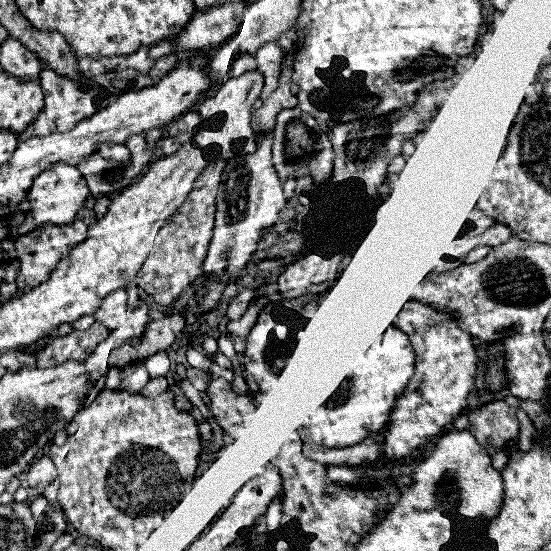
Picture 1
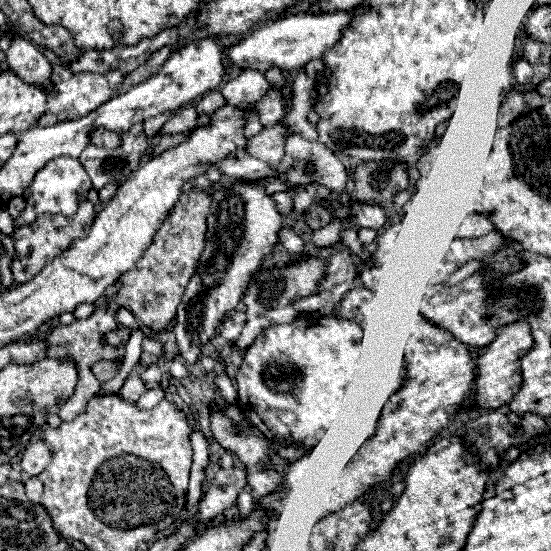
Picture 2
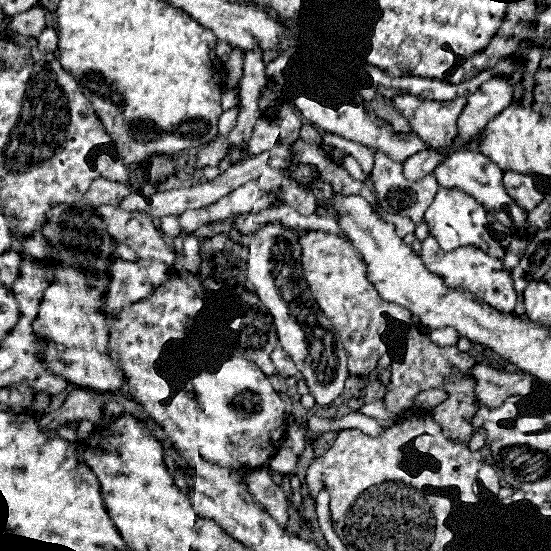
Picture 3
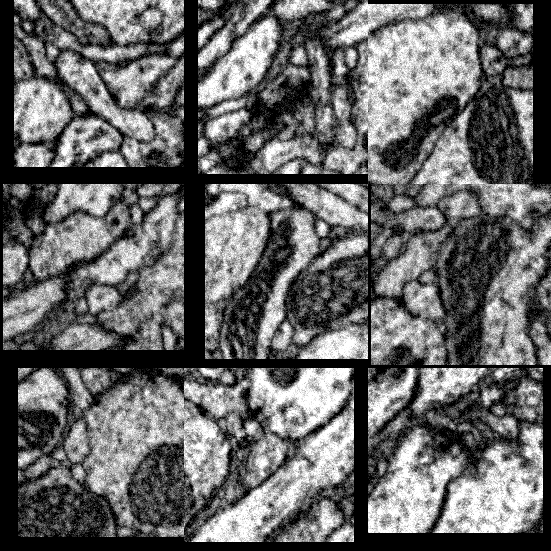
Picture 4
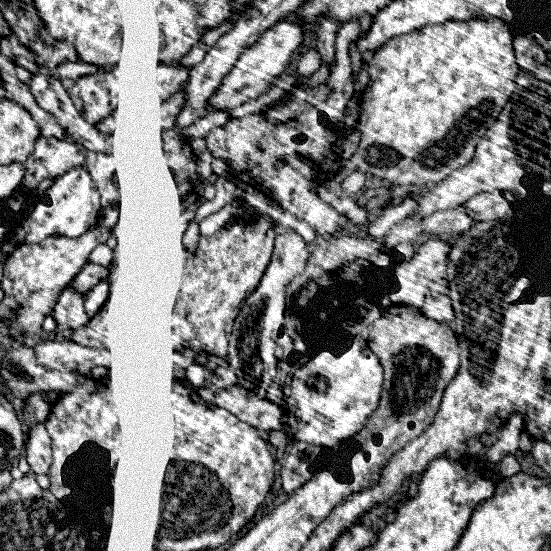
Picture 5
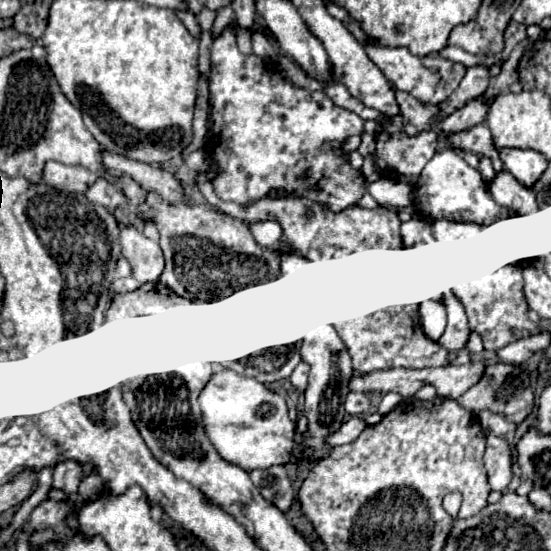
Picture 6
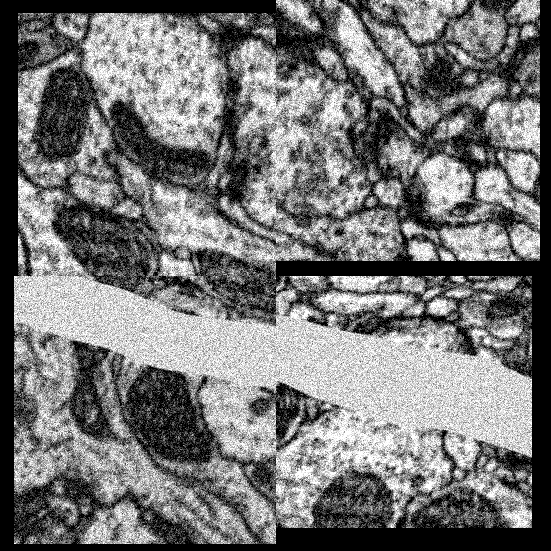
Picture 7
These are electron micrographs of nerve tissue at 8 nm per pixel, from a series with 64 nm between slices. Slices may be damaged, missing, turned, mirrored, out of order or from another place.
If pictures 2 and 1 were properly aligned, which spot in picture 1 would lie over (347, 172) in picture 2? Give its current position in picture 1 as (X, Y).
(329, 140)

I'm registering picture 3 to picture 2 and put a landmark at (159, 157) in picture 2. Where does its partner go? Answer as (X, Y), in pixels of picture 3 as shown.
(355, 190)

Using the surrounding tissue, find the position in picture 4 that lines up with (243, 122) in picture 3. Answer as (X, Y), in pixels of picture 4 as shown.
(326, 132)

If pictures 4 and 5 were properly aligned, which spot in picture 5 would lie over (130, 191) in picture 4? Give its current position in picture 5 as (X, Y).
(104, 209)

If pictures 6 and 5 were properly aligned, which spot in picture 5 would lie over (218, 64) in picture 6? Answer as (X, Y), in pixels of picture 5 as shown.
(350, 84)

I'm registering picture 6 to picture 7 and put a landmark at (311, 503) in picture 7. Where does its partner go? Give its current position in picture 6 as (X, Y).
(349, 521)

